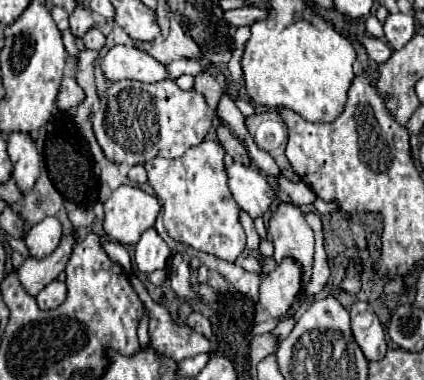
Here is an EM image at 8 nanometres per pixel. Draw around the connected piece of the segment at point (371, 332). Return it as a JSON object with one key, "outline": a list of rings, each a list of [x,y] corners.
{"outline":[[[355,302],[349,308],[349,314],[351,314],[353,338],[363,350],[367,362],[383,360],[387,352],[387,342],[385,342],[385,330],[375,310],[367,302]]]}

